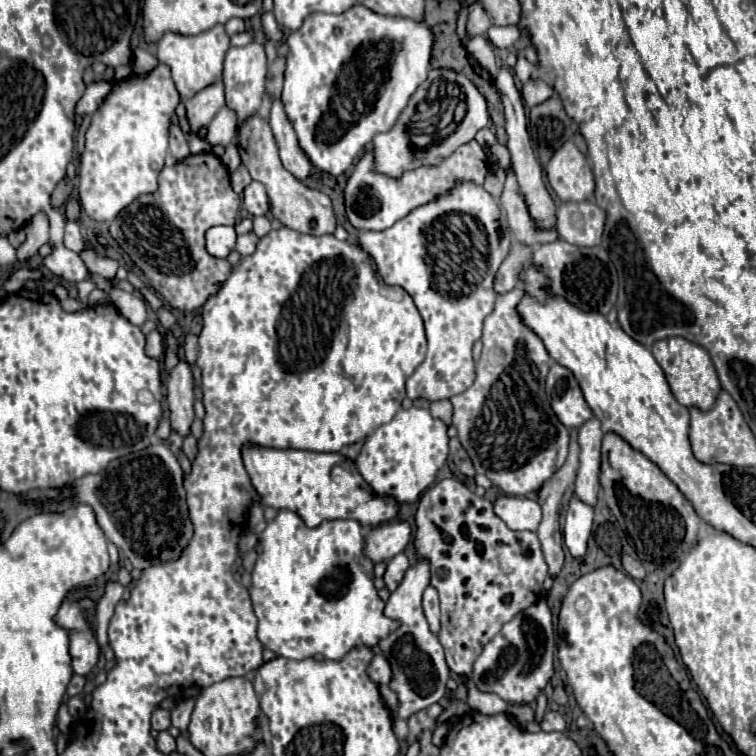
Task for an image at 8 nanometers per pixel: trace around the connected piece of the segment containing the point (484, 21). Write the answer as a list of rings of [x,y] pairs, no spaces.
[[[474,1],[472,5],[468,5],[468,21],[466,21],[466,33],[468,33],[468,37],[486,35],[486,31],[488,31],[490,25],[492,25],[490,15],[486,13],[486,9],[482,7],[480,1]]]

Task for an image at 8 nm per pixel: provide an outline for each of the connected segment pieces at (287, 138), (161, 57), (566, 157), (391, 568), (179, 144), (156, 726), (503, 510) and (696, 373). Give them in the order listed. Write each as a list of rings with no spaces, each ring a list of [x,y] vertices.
[[[276,99],[272,103],[272,111],[270,111],[270,129],[274,133],[274,139],[278,143],[278,153],[282,159],[282,165],[286,167],[286,171],[290,171],[296,179],[304,181],[310,175],[310,161],[304,155],[304,151],[298,147],[296,141],[296,133],[292,129],[292,125],[288,123],[288,117],[284,113],[282,101]]]
[[[214,25],[210,31],[204,31],[194,37],[166,33],[158,41],[156,57],[160,63],[166,63],[170,67],[176,89],[182,95],[182,101],[186,101],[194,97],[198,91],[202,91],[204,87],[222,79],[222,63],[224,63],[224,55],[228,49],[230,49],[230,39],[224,31],[224,25]]]
[[[566,141],[548,161],[546,175],[560,201],[586,201],[594,195],[594,175],[586,157],[572,141]]]
[[[398,553],[394,559],[390,559],[386,563],[384,583],[386,583],[388,591],[394,591],[400,585],[400,581],[402,581],[402,577],[404,577],[404,573],[406,573],[408,567],[410,567],[410,563],[408,563],[408,557],[404,553]]]
[[[170,123],[170,129],[168,129],[168,143],[170,143],[170,155],[174,155],[178,161],[182,161],[184,157],[190,155],[186,135],[184,135],[182,129],[178,127],[178,123]]]
[[[156,709],[152,713],[152,729],[154,731],[166,731],[170,727],[170,711],[164,711],[164,709]]]
[[[504,495],[496,499],[494,511],[510,529],[516,529],[516,531],[524,531],[524,529],[536,531],[542,519],[540,503],[528,497]]]
[[[670,337],[670,339],[654,343],[652,355],[656,357],[658,365],[662,367],[666,381],[672,389],[672,395],[676,397],[676,401],[680,405],[698,407],[700,411],[708,411],[714,405],[714,399],[718,397],[718,391],[722,387],[720,387],[714,363],[710,359],[708,351],[704,351],[704,347],[700,347],[692,341],[686,341],[684,337]]]

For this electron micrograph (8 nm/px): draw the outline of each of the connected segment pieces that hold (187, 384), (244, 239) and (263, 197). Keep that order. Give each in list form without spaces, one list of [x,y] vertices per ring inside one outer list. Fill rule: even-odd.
[[[180,361],[168,377],[166,383],[166,403],[170,409],[170,423],[182,437],[190,433],[190,423],[194,419],[194,383],[192,367],[188,361]]]
[[[254,233],[238,235],[238,239],[236,239],[236,251],[240,255],[252,255],[254,249],[256,249],[256,243],[258,243],[258,237]]]
[[[252,181],[250,185],[246,185],[244,195],[242,195],[242,203],[248,209],[248,213],[252,213],[254,217],[264,215],[268,211],[268,195],[262,183]]]

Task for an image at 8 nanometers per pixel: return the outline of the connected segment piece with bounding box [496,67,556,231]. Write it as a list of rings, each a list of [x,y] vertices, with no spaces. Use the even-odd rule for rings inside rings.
[[[500,67],[500,73],[496,77],[496,87],[498,87],[498,93],[502,97],[504,111],[506,111],[508,149],[510,149],[510,155],[512,155],[512,167],[516,171],[518,185],[522,189],[522,195],[526,199],[526,205],[528,205],[528,211],[530,211],[530,217],[532,217],[536,229],[550,231],[556,225],[556,205],[554,205],[554,201],[552,201],[552,197],[550,197],[550,193],[548,193],[548,189],[546,189],[546,185],[542,181],[542,167],[540,167],[540,163],[534,157],[534,151],[530,147],[530,135],[526,131],[526,113],[524,113],[522,95],[520,95],[520,91],[514,85],[514,75],[506,67]]]

